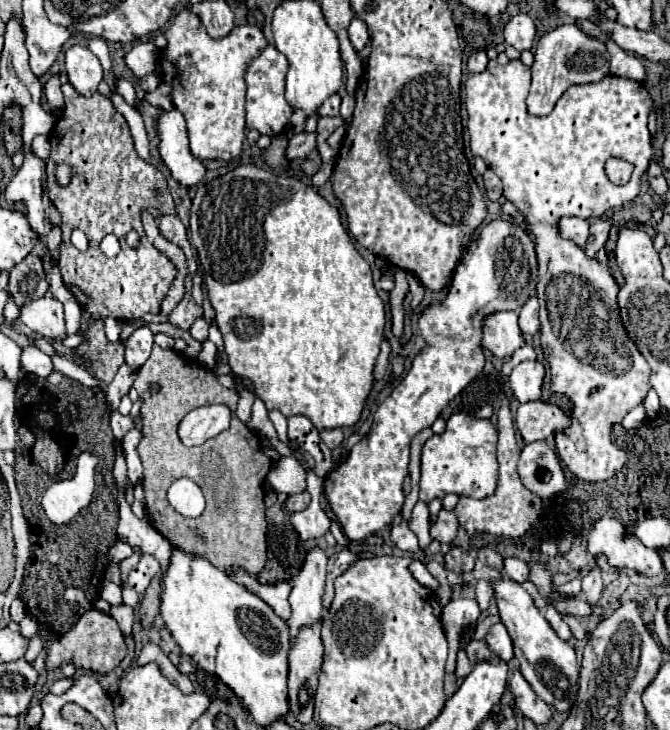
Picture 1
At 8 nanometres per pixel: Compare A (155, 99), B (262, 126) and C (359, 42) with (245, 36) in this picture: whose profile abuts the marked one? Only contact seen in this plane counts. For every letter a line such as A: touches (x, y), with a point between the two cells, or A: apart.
A: touches (170, 92)
B: touches (246, 87)
C: apart

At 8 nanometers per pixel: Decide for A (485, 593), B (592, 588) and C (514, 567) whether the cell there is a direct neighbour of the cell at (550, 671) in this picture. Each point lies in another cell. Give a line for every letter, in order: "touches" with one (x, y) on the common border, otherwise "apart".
A: touches (492, 588)
B: apart
C: touches (512, 579)

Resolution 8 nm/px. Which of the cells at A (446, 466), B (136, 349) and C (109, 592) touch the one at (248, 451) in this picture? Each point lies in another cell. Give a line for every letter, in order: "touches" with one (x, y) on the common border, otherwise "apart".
A: apart
B: touches (148, 357)
C: apart

